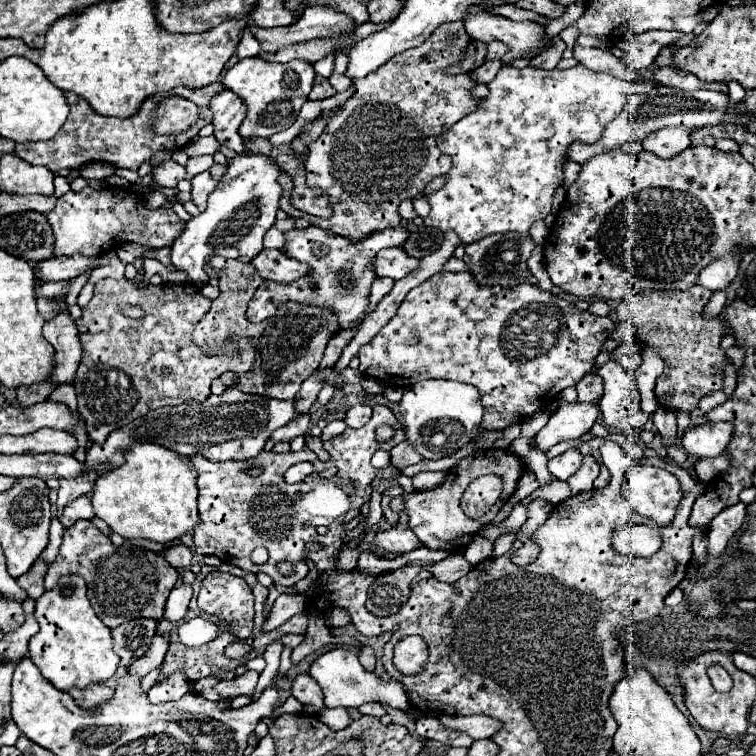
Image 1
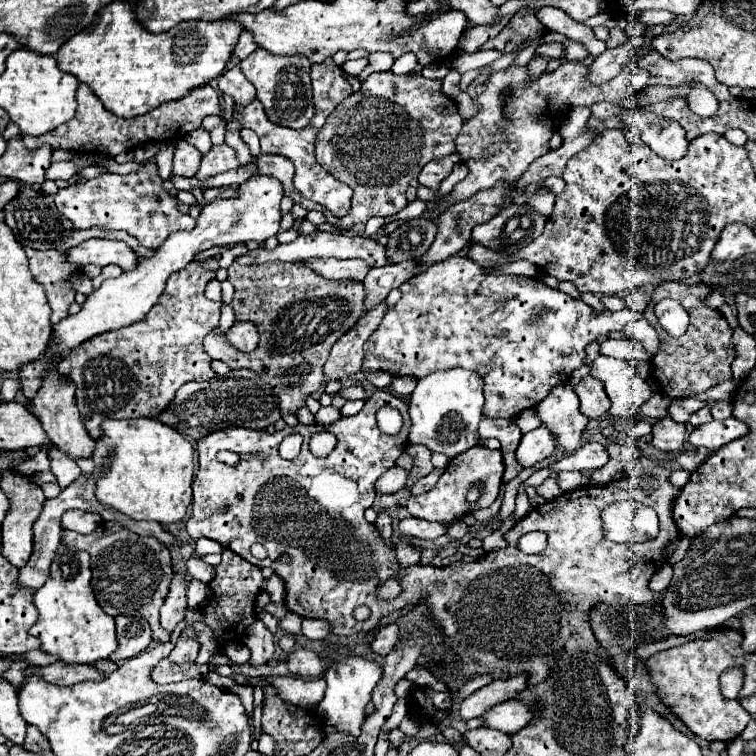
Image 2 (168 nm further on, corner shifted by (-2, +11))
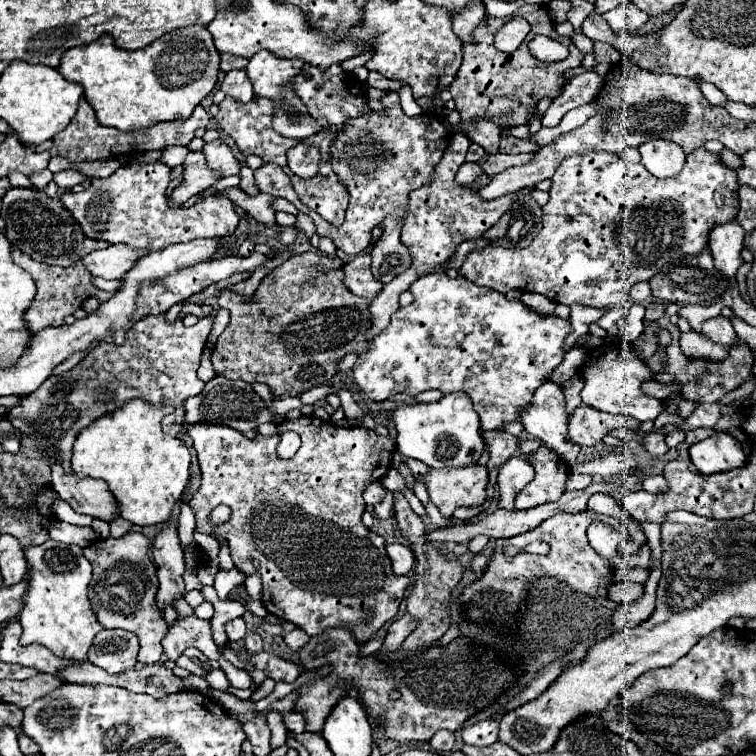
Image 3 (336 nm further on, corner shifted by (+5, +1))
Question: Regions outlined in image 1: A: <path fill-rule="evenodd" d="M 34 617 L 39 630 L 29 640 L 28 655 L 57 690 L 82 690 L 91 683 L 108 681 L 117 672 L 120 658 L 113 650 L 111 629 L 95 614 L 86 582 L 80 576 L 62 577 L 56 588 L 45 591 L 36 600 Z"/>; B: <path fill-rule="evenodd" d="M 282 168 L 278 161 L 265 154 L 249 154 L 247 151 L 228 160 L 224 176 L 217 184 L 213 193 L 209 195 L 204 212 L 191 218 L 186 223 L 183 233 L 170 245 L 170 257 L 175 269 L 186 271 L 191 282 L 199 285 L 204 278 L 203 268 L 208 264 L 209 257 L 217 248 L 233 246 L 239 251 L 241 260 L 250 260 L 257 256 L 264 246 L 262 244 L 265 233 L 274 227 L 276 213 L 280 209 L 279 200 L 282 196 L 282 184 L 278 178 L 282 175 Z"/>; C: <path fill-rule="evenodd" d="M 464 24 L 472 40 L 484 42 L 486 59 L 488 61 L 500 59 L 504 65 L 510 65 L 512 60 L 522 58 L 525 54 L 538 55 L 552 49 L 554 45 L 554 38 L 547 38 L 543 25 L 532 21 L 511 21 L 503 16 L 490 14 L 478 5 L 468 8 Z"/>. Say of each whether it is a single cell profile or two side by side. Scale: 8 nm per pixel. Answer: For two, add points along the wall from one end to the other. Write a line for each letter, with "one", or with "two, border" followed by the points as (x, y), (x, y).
A: one
B: one
C: two, border (485, 44), (492, 39), (500, 40), (507, 47), (507, 51), (500, 59)

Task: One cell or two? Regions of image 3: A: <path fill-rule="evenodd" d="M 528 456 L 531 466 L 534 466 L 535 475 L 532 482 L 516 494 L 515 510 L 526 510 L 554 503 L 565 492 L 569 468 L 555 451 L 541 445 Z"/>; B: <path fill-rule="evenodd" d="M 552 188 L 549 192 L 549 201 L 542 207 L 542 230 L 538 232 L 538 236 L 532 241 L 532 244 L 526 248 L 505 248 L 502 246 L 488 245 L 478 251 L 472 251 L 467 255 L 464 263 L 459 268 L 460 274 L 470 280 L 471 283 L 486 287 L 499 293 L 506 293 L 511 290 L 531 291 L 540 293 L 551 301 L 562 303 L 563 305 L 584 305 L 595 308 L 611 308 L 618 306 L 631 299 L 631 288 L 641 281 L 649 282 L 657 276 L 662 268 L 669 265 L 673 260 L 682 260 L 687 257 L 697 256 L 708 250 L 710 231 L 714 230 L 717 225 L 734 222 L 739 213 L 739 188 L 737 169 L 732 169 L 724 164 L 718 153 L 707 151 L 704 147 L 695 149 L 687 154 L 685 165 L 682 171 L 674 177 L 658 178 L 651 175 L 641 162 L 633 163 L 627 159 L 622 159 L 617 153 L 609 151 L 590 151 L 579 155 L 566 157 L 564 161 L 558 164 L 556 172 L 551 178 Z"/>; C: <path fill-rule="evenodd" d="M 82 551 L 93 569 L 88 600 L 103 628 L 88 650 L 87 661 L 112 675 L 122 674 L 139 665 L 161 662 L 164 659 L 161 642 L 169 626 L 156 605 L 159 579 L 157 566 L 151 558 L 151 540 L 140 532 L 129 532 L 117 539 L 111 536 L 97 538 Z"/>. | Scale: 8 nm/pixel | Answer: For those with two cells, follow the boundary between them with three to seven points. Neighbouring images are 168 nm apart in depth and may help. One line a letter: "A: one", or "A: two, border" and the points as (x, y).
A: one
B: one
C: two, border (103, 628), (116, 627), (131, 631), (137, 637), (140, 646), (137, 656), (139, 664)

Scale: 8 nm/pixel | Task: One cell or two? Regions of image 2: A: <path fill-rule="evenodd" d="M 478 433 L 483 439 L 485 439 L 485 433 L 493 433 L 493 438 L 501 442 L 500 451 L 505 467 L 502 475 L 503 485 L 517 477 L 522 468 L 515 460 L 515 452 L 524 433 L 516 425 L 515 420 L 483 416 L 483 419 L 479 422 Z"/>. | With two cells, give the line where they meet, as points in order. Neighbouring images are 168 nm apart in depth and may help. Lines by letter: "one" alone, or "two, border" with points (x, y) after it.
A: one

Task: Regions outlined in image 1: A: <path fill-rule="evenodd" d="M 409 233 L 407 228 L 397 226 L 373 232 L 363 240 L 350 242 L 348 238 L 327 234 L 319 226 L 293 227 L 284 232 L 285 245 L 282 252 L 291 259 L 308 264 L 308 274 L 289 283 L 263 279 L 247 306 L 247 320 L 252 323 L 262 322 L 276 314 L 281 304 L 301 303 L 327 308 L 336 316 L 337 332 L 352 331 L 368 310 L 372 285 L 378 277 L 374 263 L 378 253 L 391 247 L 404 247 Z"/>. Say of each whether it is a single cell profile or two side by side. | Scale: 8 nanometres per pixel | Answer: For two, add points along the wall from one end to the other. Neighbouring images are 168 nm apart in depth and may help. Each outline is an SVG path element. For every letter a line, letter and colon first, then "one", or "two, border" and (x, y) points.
A: one

